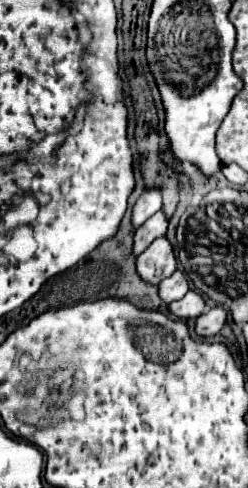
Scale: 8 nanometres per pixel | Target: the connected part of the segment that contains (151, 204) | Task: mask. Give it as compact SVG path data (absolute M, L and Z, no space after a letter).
M151 189L151 191L145 191L137 203L133 205L133 211L131 211L131 223L133 227L141 227L151 215L155 215L157 211L161 209L161 193L157 189Z

